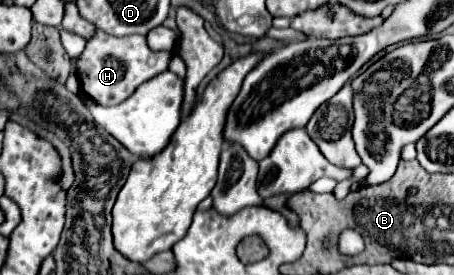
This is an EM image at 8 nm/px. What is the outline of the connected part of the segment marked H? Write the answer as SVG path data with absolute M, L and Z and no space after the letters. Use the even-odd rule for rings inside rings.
M97 28L95 34L87 40L81 56L75 58L75 68L81 88L89 98L93 98L101 106L115 106L127 100L137 90L137 86L169 70L169 62L173 56L173 50L151 50L145 36L133 34L117 38Z

